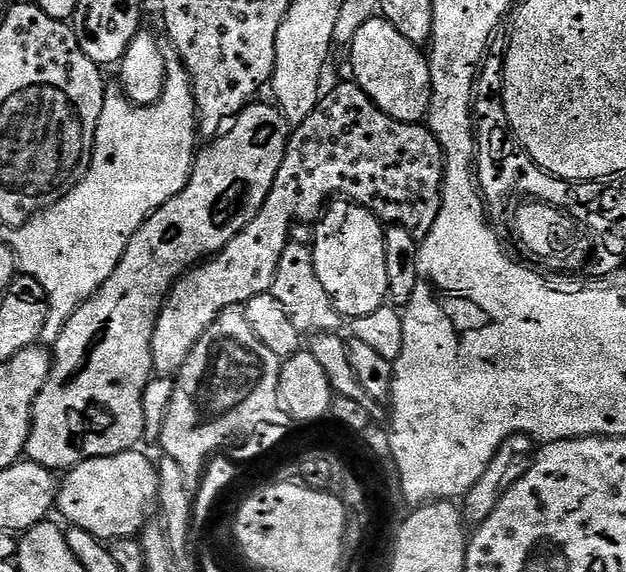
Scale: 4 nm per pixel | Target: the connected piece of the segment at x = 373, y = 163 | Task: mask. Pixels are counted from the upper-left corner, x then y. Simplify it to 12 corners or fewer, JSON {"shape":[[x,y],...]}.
{"shape":[[355,81],[295,124],[254,221],[172,286],[152,370],[269,294],[296,219],[337,197],[418,241],[444,154]]}

